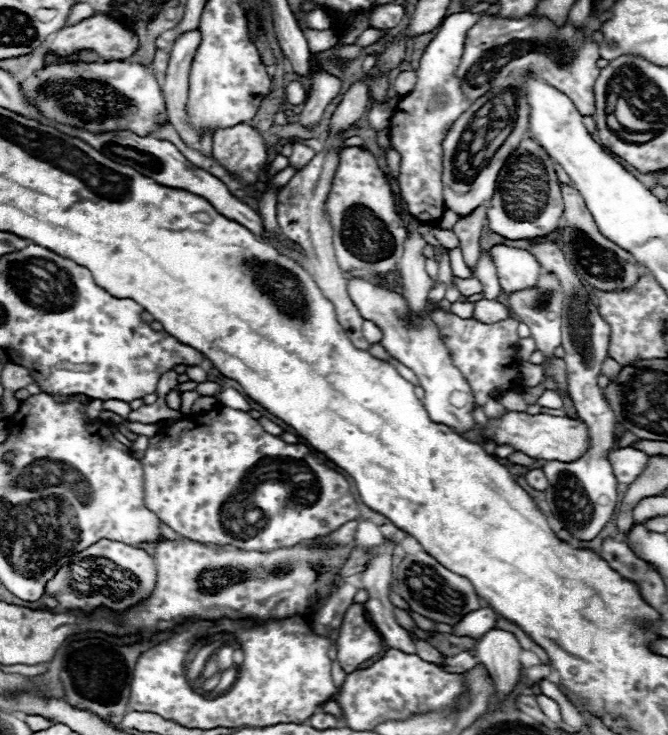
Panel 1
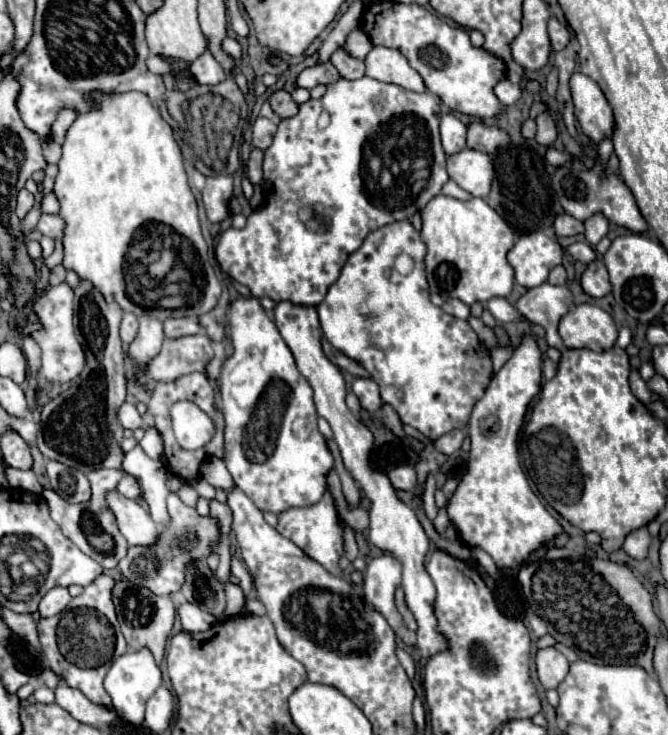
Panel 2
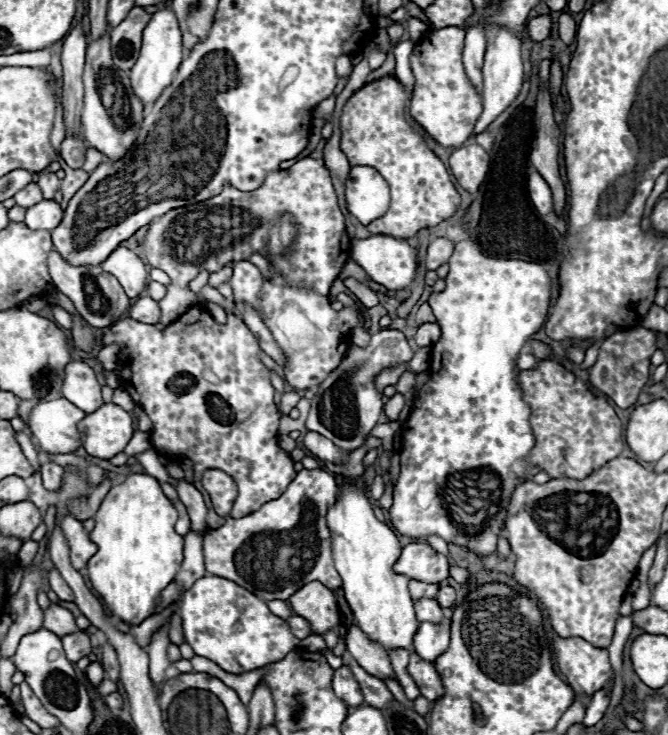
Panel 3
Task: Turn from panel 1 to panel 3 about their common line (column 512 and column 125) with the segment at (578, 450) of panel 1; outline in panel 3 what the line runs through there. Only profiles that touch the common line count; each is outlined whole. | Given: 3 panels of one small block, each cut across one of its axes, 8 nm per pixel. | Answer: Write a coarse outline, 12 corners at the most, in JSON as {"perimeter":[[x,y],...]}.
{"perimeter":[[102,404],[78,424],[90,456],[110,460],[134,434],[132,416]]}

